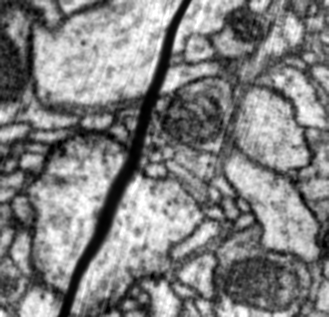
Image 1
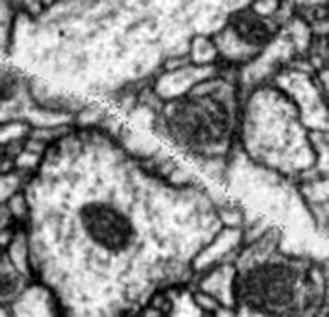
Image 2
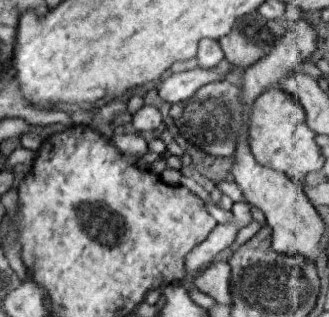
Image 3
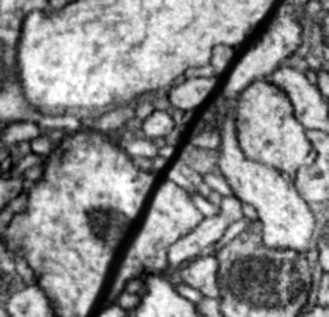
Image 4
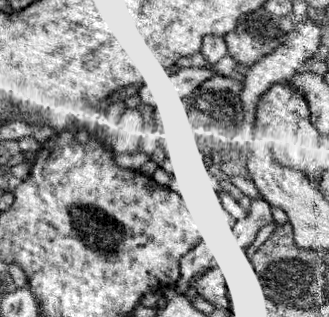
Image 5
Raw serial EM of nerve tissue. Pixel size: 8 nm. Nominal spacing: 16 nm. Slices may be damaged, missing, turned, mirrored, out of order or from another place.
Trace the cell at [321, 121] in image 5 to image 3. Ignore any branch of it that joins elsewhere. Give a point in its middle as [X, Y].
[322, 118]

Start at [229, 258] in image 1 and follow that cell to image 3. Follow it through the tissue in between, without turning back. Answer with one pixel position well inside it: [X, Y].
[272, 295]

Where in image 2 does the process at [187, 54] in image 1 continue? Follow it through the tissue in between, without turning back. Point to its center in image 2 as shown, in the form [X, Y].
[203, 52]

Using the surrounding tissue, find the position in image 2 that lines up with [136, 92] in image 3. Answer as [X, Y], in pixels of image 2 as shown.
[129, 90]

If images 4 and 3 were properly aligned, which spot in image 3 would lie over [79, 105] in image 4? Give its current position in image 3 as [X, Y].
[71, 101]

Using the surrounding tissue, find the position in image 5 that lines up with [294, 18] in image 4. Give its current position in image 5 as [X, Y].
[315, 21]

